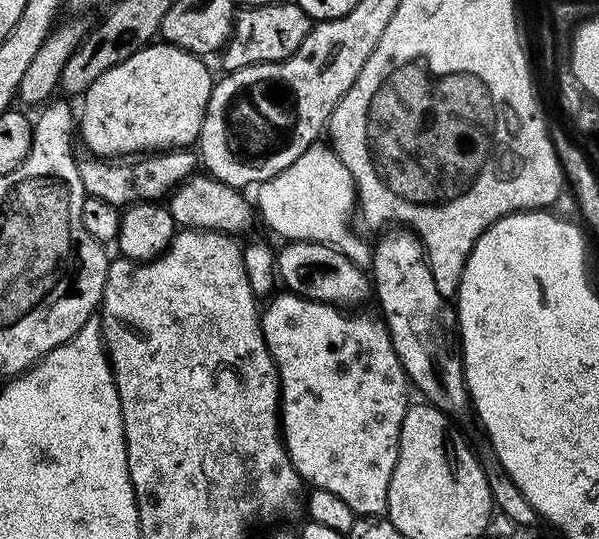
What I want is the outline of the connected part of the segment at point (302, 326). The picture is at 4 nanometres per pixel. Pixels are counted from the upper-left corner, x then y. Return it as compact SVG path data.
M279 291L274 294L262 306L261 309L261 320L263 323L263 338L265 339L265 343L267 344L267 350L271 352L271 358L273 359L273 363L275 364L276 369L279 370L279 395L281 398L281 436L283 438L283 443L287 447L287 454L289 455L289 459L291 460L291 466L293 466L298 472L300 478L304 482L308 481L308 486L324 489L325 491L330 491L332 495L338 495L341 500L345 503L349 503L349 507L351 508L356 515L359 517L374 517L376 519L382 518L387 511L387 496L389 495L389 479L393 475L393 467L397 463L397 455L399 454L399 436L401 435L401 423L405 419L405 415L407 414L409 408L409 400L407 401L406 393L408 389L409 393L409 382L407 380L407 376L405 375L405 371L401 367L401 363L397 359L397 355L393 351L393 343L391 342L391 333L387 329L386 325L383 324L382 320L378 316L375 317L366 317L363 313L355 313L359 311L344 311L338 305L327 305L323 301L310 301L308 297L299 297L296 293L292 293L290 291Z

